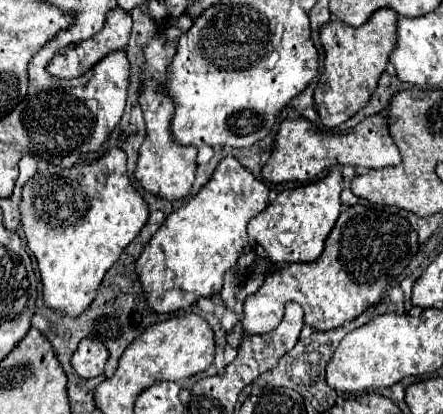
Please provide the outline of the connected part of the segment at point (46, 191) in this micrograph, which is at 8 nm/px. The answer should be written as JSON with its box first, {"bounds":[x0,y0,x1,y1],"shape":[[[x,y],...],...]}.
{"bounds":[22,147,148,317],"shape":[[[118,147],[92,163],[78,163],[70,169],[50,167],[38,171],[24,187],[22,195],[22,225],[26,231],[28,247],[38,259],[44,283],[44,301],[48,307],[78,317],[96,297],[104,273],[118,261],[124,247],[140,233],[148,219],[148,203],[136,191],[128,177],[128,157]]]}

